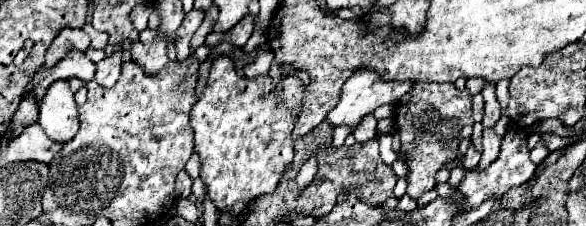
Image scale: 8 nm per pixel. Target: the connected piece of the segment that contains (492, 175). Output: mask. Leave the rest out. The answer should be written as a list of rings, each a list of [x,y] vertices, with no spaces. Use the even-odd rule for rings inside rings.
[[[513,128],[503,138],[499,158],[483,172],[469,172],[457,188],[467,198],[467,210],[469,210],[469,208],[475,208],[475,206],[483,204],[487,198],[503,198],[503,194],[507,190],[525,184],[533,176],[533,172],[535,172],[535,164],[529,160],[529,148],[527,148],[527,140],[525,140],[525,130]]]

